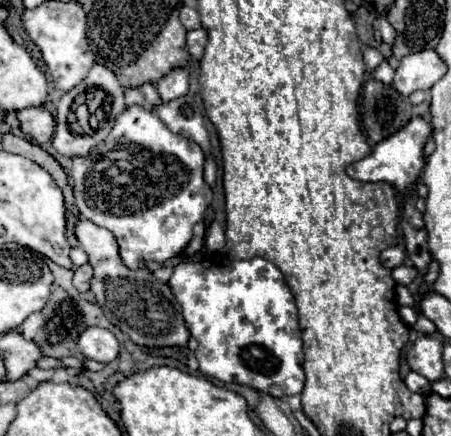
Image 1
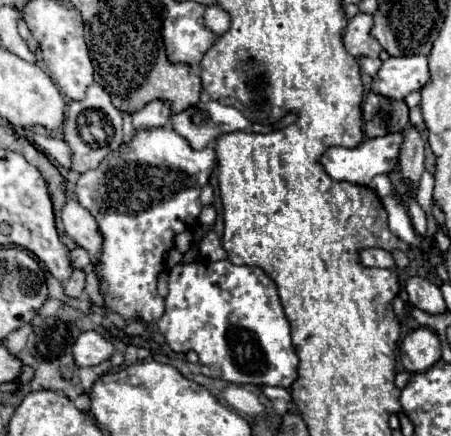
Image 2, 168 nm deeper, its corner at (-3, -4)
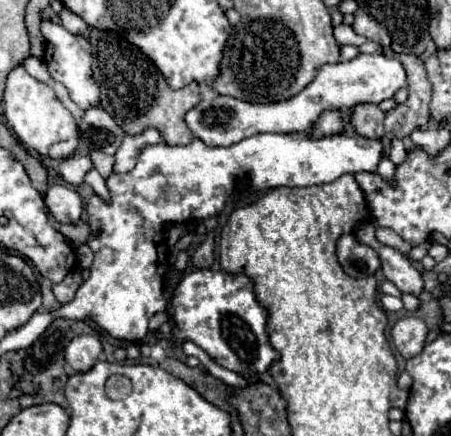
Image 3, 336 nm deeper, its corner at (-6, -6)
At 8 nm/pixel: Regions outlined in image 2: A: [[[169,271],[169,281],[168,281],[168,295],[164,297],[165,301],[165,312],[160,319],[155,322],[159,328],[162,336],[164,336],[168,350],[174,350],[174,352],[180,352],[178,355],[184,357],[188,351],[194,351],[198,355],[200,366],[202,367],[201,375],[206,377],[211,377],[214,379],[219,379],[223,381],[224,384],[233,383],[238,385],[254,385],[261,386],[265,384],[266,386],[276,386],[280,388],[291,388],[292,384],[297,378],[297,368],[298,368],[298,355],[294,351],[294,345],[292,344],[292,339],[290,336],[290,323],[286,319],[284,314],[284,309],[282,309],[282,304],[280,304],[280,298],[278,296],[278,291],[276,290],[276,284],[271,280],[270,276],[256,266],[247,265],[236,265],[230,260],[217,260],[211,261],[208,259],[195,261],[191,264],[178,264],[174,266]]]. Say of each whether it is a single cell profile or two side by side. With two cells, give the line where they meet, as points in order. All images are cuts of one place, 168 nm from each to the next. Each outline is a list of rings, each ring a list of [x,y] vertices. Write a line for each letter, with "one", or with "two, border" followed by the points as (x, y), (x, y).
A: one

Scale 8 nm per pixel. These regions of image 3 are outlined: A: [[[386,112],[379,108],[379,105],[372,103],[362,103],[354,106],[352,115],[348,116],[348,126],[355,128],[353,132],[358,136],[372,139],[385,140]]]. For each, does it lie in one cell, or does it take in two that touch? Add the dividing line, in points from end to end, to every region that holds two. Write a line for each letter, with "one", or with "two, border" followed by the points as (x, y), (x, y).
A: one

